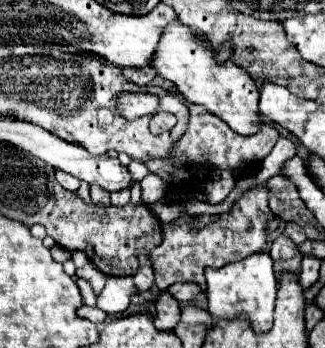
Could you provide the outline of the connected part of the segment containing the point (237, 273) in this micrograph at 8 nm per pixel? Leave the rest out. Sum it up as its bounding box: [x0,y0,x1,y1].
[205,252,277,332]

